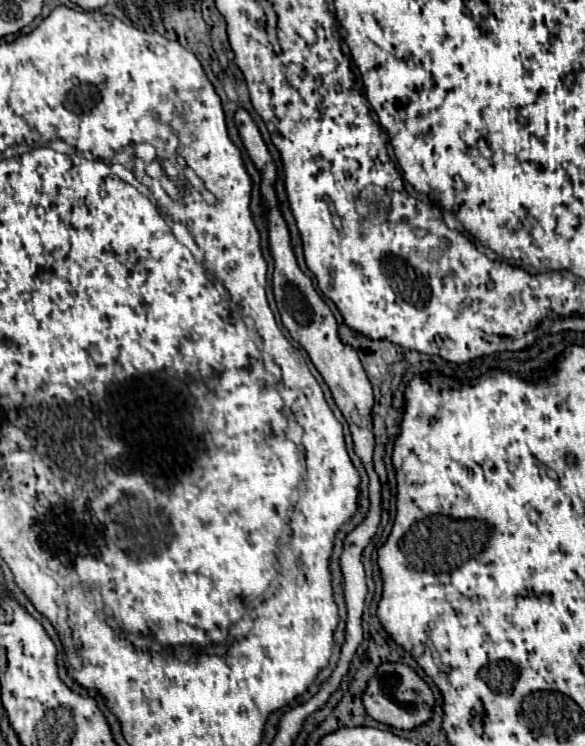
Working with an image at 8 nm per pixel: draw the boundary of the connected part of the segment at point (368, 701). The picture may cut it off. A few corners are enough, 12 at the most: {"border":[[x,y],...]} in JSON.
{"border":[[382,663],[364,691],[370,717],[416,729],[434,695],[404,663]]}

